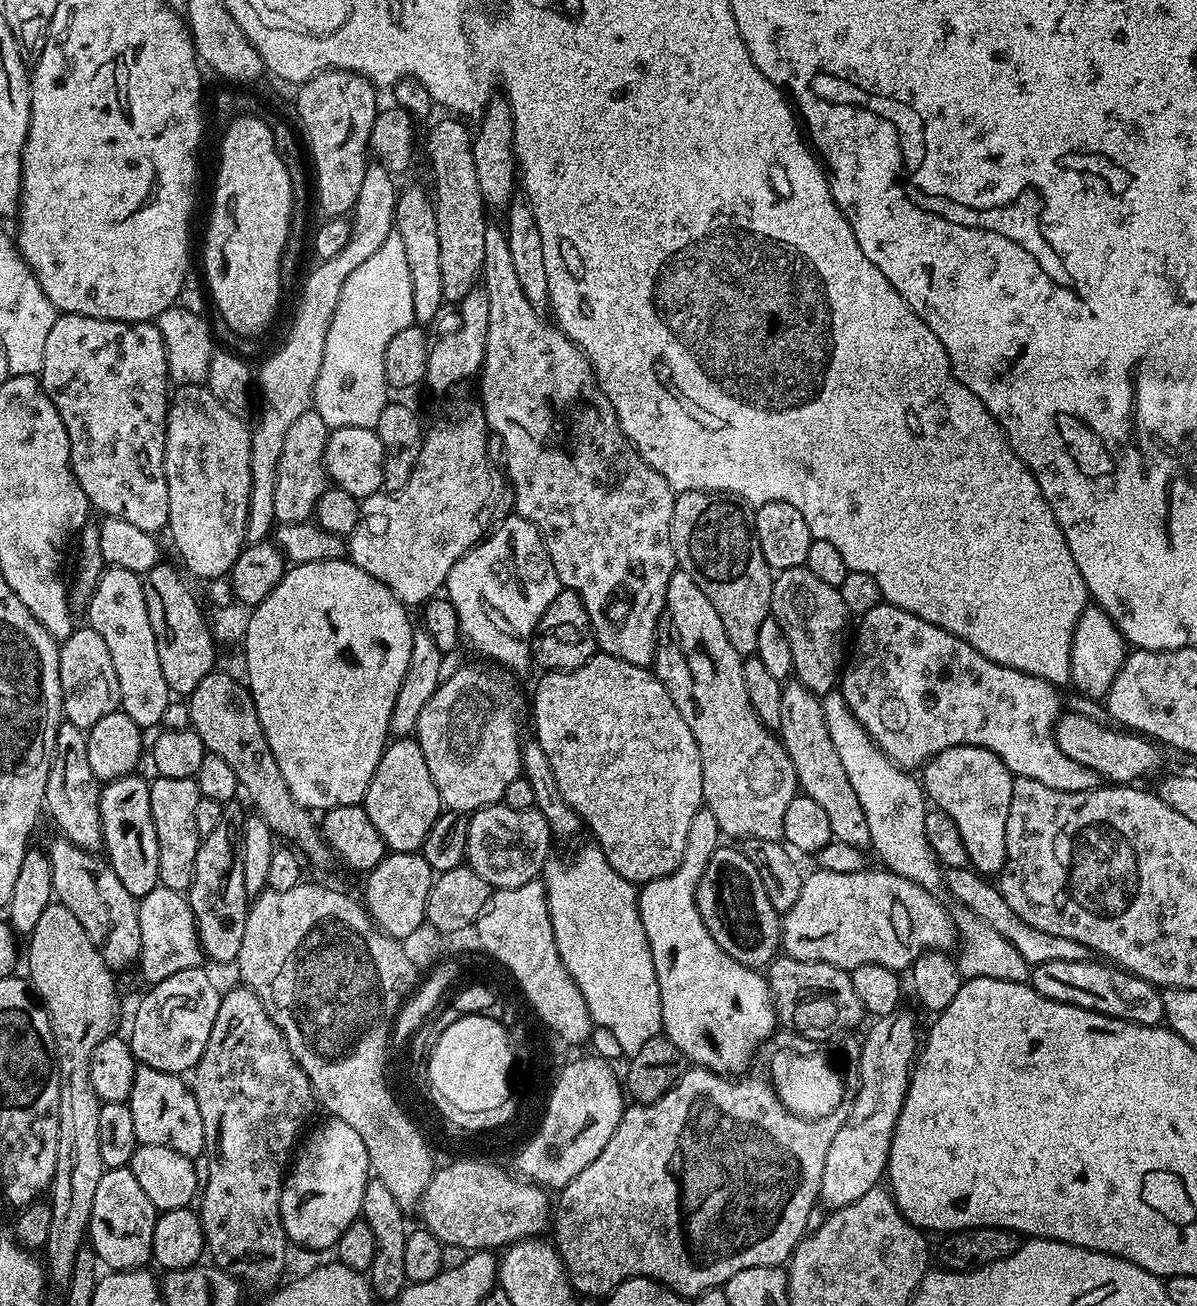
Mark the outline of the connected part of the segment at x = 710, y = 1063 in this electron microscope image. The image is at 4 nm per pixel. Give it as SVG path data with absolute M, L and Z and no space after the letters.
M701 806L690 821L686 850L680 865L670 874L651 880L639 889L640 917L642 930L646 930L650 954L654 958L654 974L658 974L663 1035L668 1036L670 1042L682 1050L685 1061L695 1067L709 1068L721 1074L744 1074L760 1043L770 1039L772 1031L778 1028L778 1013L772 1002L772 993L768 991L767 979L757 969L747 968L730 958L730 954L726 954L722 946L710 938L710 930L706 930L696 909L696 887L721 840L718 818L714 818L708 808Z

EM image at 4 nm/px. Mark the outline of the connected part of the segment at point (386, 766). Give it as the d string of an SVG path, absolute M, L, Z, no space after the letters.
M396 738L385 747L378 770L374 770L374 778L370 778L362 806L370 822L374 822L374 830L382 834L385 845L391 851L420 852L423 849L426 834L430 834L430 826L434 826L440 817L442 805L438 786L434 786L434 778L430 778L430 770L426 767L426 758L422 758L419 740Z

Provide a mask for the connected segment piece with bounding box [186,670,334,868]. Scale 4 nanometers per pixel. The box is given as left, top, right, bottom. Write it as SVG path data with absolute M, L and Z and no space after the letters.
M220 671L206 674L206 678L202 678L202 682L198 682L186 698L192 731L202 738L207 751L218 754L218 758L226 758L226 763L234 766L243 795L248 795L249 802L256 807L253 808L255 815L264 819L272 833L293 840L288 842L295 845L306 860L308 855L310 863L320 868L326 867L328 863L333 863L334 853L320 835L317 821L312 821L313 813L303 808L290 794L290 786L286 786L286 778L282 778L282 770L278 770L278 762L274 762L274 750L270 750L270 742L266 742L262 722L258 722L252 693L230 673Z

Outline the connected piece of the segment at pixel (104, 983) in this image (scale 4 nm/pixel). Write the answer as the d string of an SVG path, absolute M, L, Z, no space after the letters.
M59 902L48 904L46 910L42 910L42 914L39 916L31 936L27 937L26 964L27 960L27 979L30 981L30 987L33 993L35 993L40 1003L48 1011L50 1026L52 1027L52 1040L56 1043L56 1069L58 1070L58 1078L60 1079L60 1093L58 1094L58 1162L54 1166L54 1178L52 1179L50 1189L50 1203L52 1206L50 1234L46 1238L42 1252L43 1255L48 1255L48 1260L46 1259L47 1275L51 1279L53 1276L60 1283L60 1286L64 1286L67 1285L68 1279L72 1277L74 1262L78 1258L80 1249L85 1247L88 1223L90 1222L90 1210L94 1210L94 1194L98 1191L98 1182L102 1182L102 1174L106 1171L102 1162L102 1154L98 1151L98 1114L100 1113L102 1101L98 1098L98 1094L94 1094L94 1086L90 1082L90 1054L94 1054L94 1046L98 1046L98 1042L102 1042L107 1036L111 1036L117 1031L116 1023L120 1020L120 996L116 993L117 977L114 975L112 969L106 966L106 962L102 962L102 954L98 954L94 942L90 942L90 934L86 934L86 930L82 930L82 922L78 922L78 918L74 918L74 914L70 914L70 910L66 910L66 906L62 906Z

